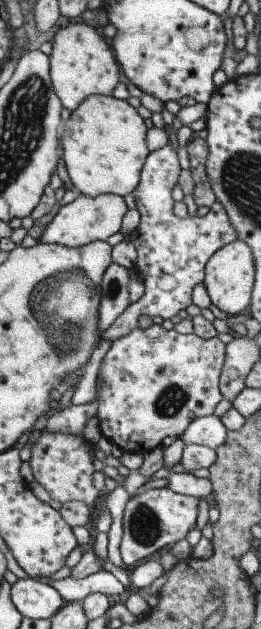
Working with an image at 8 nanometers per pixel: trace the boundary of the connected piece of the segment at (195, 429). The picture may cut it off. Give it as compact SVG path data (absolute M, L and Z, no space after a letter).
M202 416L190 422L184 434L181 435L184 444L198 444L218 449L222 447L227 440L227 429L222 420L215 416Z

